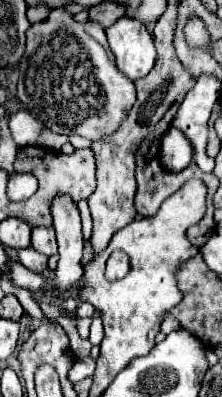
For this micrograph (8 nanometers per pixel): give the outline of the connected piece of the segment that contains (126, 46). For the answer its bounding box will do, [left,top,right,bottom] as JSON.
[107,17,155,81]

